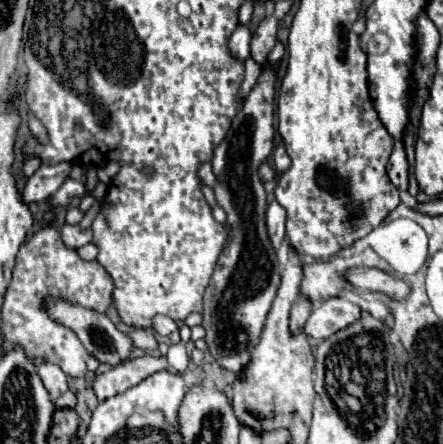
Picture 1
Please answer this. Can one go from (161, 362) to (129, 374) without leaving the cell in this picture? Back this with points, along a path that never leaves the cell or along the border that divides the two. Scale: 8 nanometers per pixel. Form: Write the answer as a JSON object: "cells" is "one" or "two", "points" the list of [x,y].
{"cells":"one","points":[[145,368]]}

